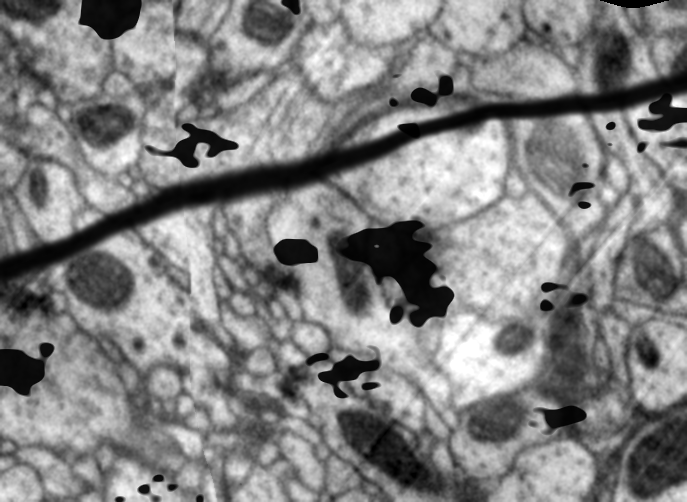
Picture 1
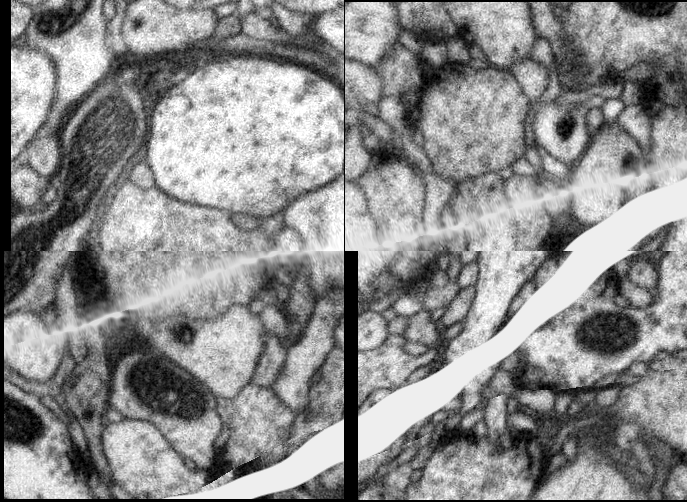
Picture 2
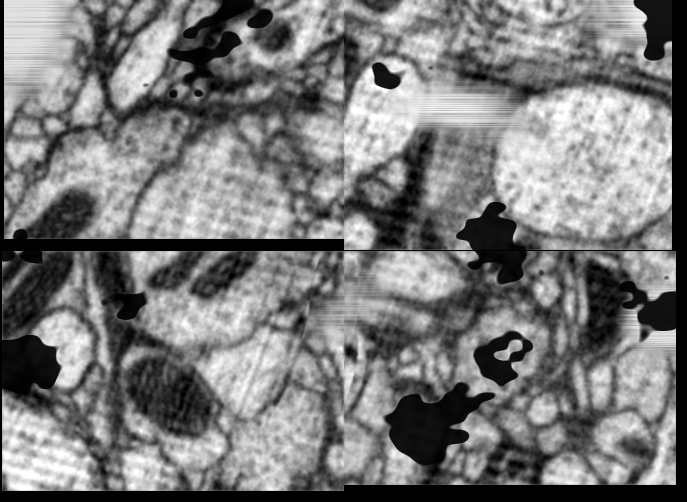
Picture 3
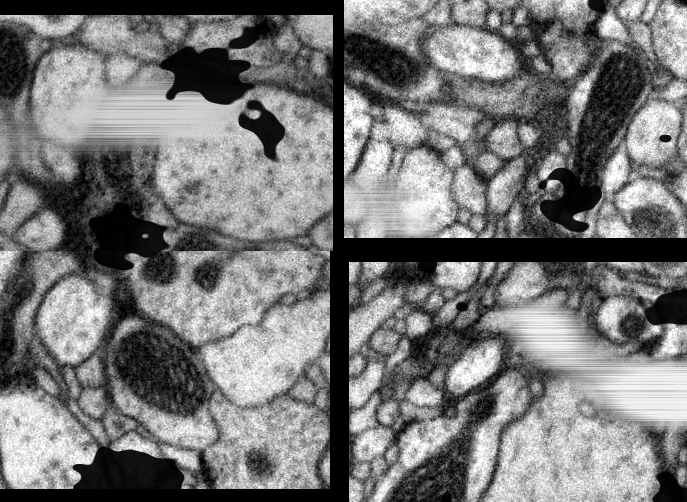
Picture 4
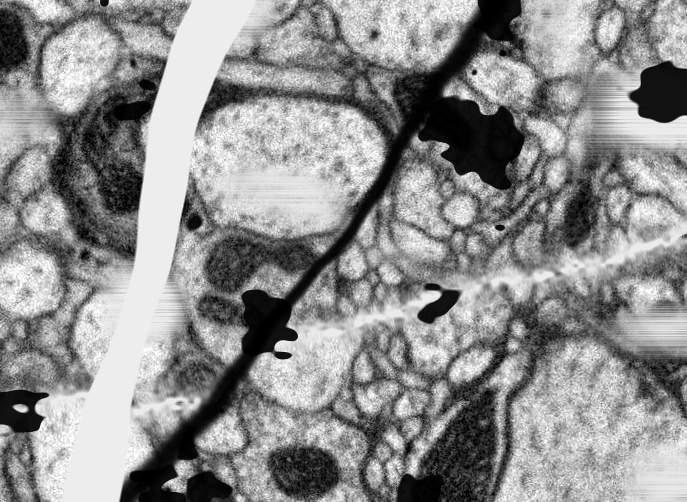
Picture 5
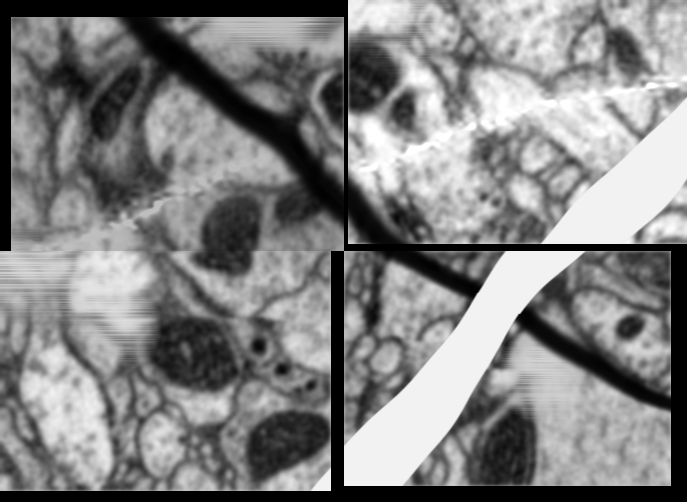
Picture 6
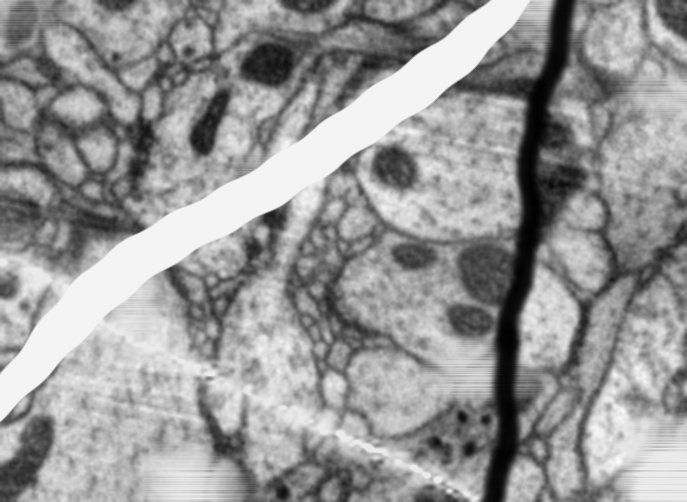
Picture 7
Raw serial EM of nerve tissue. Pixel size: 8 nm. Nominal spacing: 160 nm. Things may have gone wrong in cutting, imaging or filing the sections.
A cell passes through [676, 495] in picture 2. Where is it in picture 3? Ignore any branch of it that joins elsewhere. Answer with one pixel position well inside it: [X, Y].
[326, 186]

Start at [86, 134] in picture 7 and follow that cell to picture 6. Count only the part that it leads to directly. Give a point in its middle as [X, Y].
[536, 155]

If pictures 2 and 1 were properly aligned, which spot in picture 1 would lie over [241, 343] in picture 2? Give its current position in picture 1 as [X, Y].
[435, 356]

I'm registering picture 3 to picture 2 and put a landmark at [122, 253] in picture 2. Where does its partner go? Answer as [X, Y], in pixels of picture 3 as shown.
[147, 266]

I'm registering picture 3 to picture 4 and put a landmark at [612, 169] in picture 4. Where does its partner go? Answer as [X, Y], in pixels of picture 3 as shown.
[604, 402]

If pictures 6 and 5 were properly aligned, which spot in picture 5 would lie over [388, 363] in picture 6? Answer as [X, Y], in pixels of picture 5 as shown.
[394, 402]

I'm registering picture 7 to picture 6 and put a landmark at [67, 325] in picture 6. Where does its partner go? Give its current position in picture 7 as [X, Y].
[620, 364]

